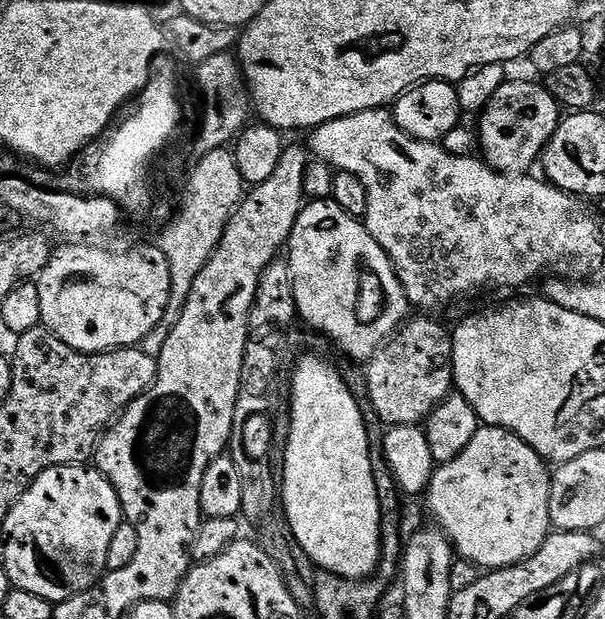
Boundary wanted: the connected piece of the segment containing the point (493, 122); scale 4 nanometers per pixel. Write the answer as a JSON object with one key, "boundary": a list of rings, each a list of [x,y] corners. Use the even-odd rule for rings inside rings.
{"boundary":[[[513,82],[503,84],[494,94],[495,102],[483,117],[483,145],[487,148],[485,160],[492,169],[508,175],[530,170],[527,168],[534,163],[535,156],[538,153],[540,156],[540,147],[546,146],[557,131],[561,120],[559,100],[550,88],[539,88],[538,84]]]}

